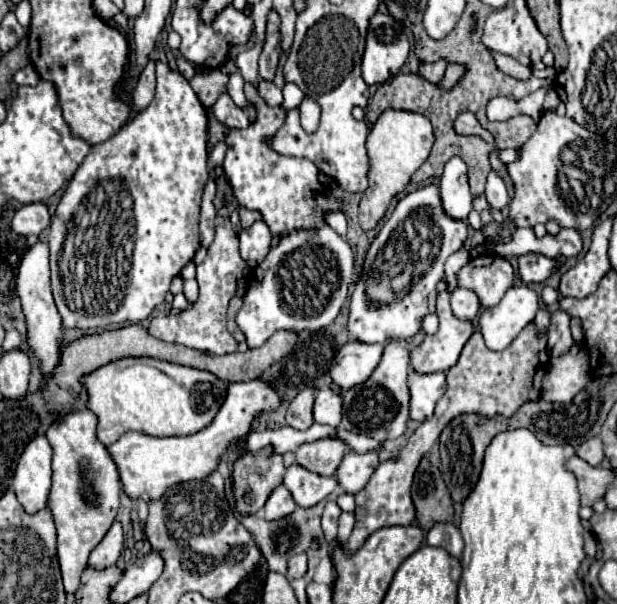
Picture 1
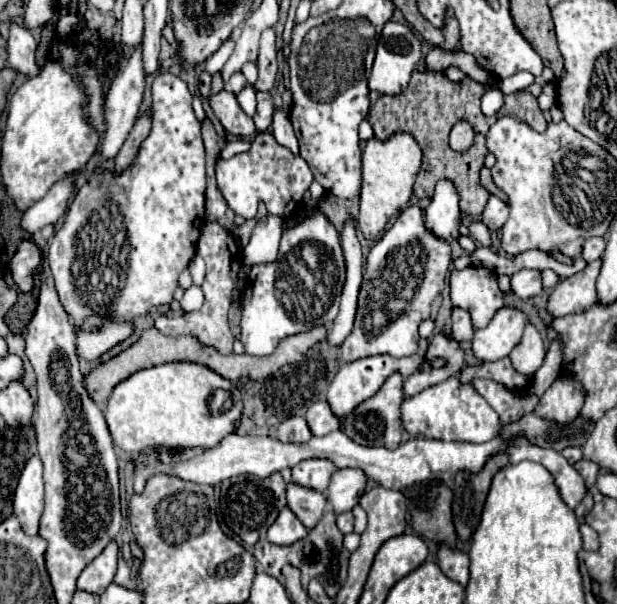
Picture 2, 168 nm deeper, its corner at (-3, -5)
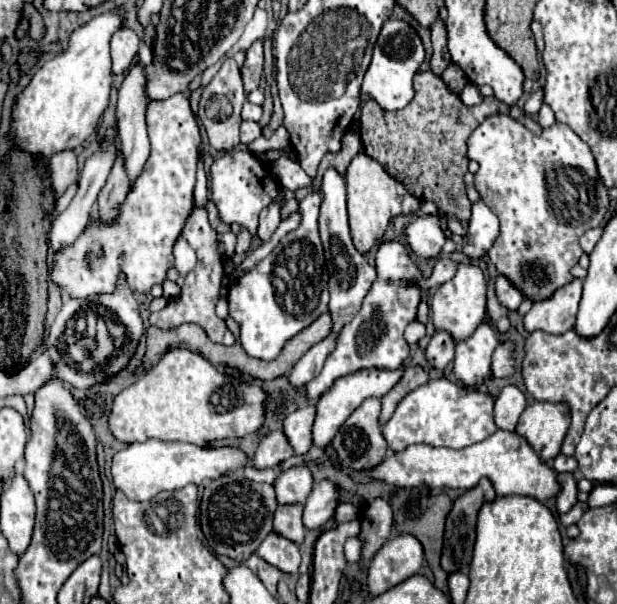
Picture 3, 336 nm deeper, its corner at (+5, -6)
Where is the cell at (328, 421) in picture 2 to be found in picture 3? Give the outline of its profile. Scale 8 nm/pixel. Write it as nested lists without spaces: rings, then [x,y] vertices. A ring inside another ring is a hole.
[[[303,407],[293,411],[283,421],[283,433],[293,447],[295,455],[305,455],[311,449],[311,427],[315,421],[315,407]]]

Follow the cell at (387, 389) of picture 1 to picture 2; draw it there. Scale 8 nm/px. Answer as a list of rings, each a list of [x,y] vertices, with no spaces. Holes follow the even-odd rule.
[[[393,372],[385,384],[379,388],[379,392],[375,396],[371,396],[369,400],[361,402],[347,418],[343,424],[345,434],[363,444],[363,446],[387,446],[387,448],[395,448],[401,442],[401,434],[403,434],[403,420],[401,420],[401,404],[403,404],[403,376],[401,372]]]

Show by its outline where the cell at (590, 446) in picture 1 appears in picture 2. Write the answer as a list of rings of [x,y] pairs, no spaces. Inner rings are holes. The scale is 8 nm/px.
[[[579,460],[579,462],[575,462],[575,468],[579,470],[579,474],[583,474],[583,478],[585,478],[585,482],[587,482],[587,486],[595,486],[595,480],[597,480],[597,474],[599,474],[599,466],[593,462],[593,460]]]

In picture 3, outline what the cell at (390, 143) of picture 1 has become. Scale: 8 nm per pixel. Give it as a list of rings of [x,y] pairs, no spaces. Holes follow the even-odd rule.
[[[365,153],[353,157],[351,165],[347,167],[345,181],[347,181],[347,213],[351,237],[361,255],[369,253],[379,243],[391,217],[413,215],[419,209],[419,201],[401,183],[395,183],[395,179],[391,179],[387,171],[383,171],[383,167]]]

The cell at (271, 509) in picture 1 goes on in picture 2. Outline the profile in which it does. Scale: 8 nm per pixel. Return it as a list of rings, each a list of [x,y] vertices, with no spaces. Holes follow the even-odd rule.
[[[285,506],[279,512],[277,520],[267,530],[267,540],[281,544],[281,546],[297,542],[299,538],[305,538],[305,536],[307,536],[307,528],[299,522],[299,518],[295,518],[295,514],[291,512],[289,506]]]

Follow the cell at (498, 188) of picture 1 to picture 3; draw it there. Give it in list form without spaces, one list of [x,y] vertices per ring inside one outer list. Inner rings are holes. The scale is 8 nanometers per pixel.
[[[477,201],[473,205],[473,215],[463,237],[463,253],[471,259],[483,259],[497,241],[497,237],[499,237],[497,215],[483,201]]]

